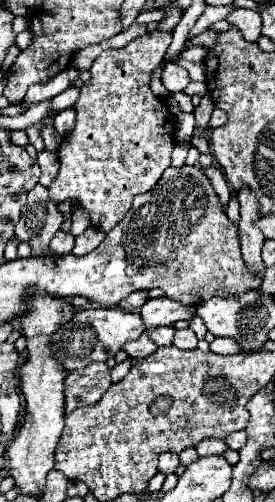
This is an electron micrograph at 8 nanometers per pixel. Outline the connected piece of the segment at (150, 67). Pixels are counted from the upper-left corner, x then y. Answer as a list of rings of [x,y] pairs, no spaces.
[[[145,32],[143,36],[131,40],[127,46],[117,50],[101,52],[93,66],[91,78],[81,86],[79,98],[73,106],[77,114],[75,130],[65,136],[57,148],[59,156],[59,174],[49,186],[49,198],[53,202],[71,200],[79,208],[83,208],[89,218],[91,226],[101,232],[111,232],[115,224],[123,220],[123,216],[131,210],[131,202],[137,194],[149,192],[157,180],[161,178],[163,170],[171,166],[171,152],[173,152],[173,122],[167,106],[161,98],[157,98],[151,88],[151,76],[157,66],[163,64],[163,54],[171,44],[171,32]]]

